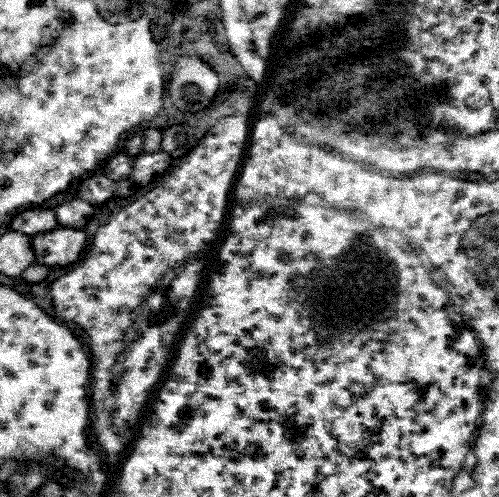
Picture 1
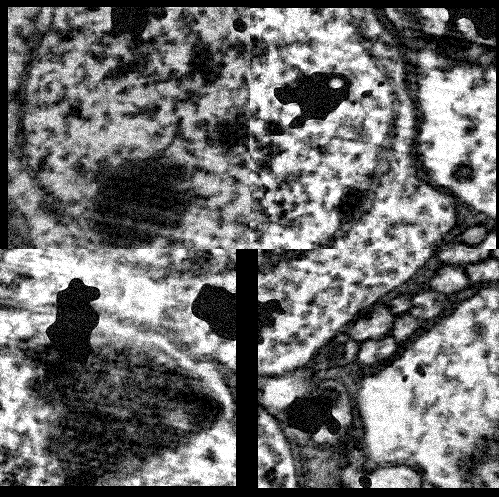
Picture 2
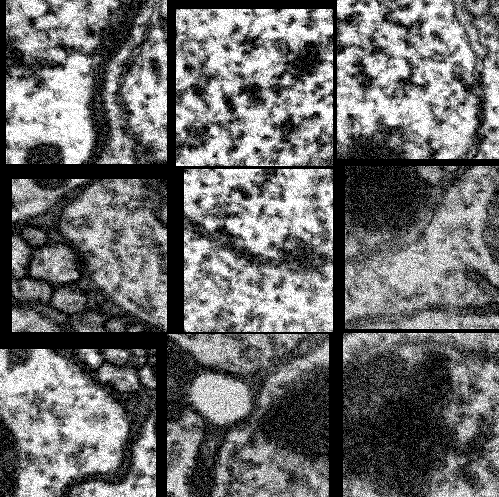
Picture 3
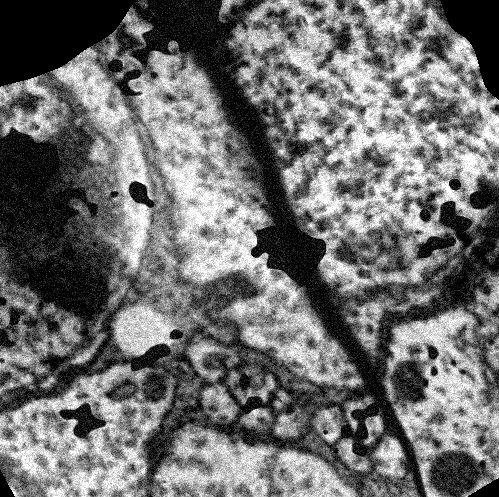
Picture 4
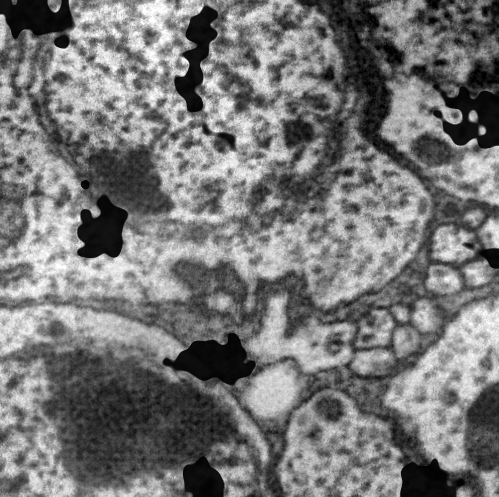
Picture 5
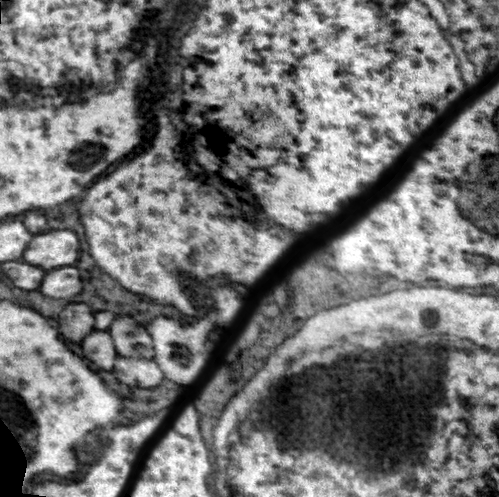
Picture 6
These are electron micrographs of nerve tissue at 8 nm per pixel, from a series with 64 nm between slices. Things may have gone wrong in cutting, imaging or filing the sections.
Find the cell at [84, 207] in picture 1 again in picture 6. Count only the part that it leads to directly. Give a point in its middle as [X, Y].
[63, 283]

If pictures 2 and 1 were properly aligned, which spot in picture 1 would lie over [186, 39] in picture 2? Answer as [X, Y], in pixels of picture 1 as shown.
[312, 462]

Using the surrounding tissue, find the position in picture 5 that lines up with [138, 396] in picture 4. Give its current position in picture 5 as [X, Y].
[326, 427]

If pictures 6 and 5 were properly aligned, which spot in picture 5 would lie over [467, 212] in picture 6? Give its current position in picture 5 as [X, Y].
[13, 227]

